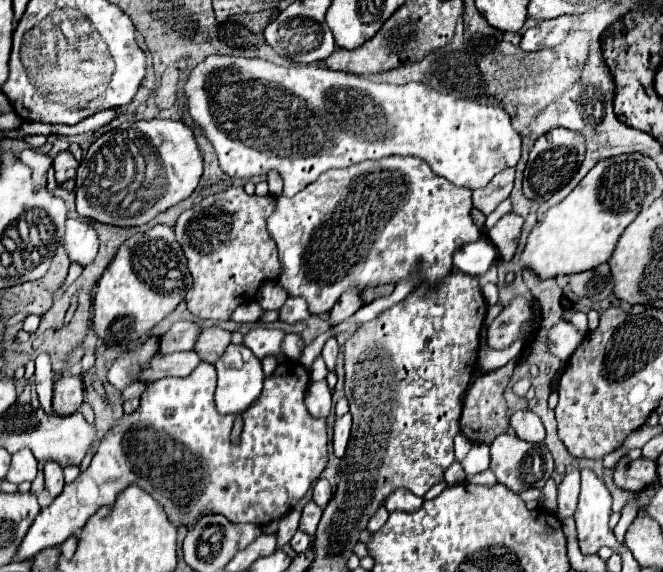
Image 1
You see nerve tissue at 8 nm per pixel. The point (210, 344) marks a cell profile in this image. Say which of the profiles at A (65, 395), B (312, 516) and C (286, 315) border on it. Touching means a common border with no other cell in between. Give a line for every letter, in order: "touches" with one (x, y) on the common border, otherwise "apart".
A: apart
B: apart
C: apart

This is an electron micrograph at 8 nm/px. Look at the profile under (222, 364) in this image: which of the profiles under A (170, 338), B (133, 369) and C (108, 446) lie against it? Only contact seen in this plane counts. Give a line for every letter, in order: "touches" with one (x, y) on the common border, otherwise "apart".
A: apart
B: apart
C: touches (214, 396)

